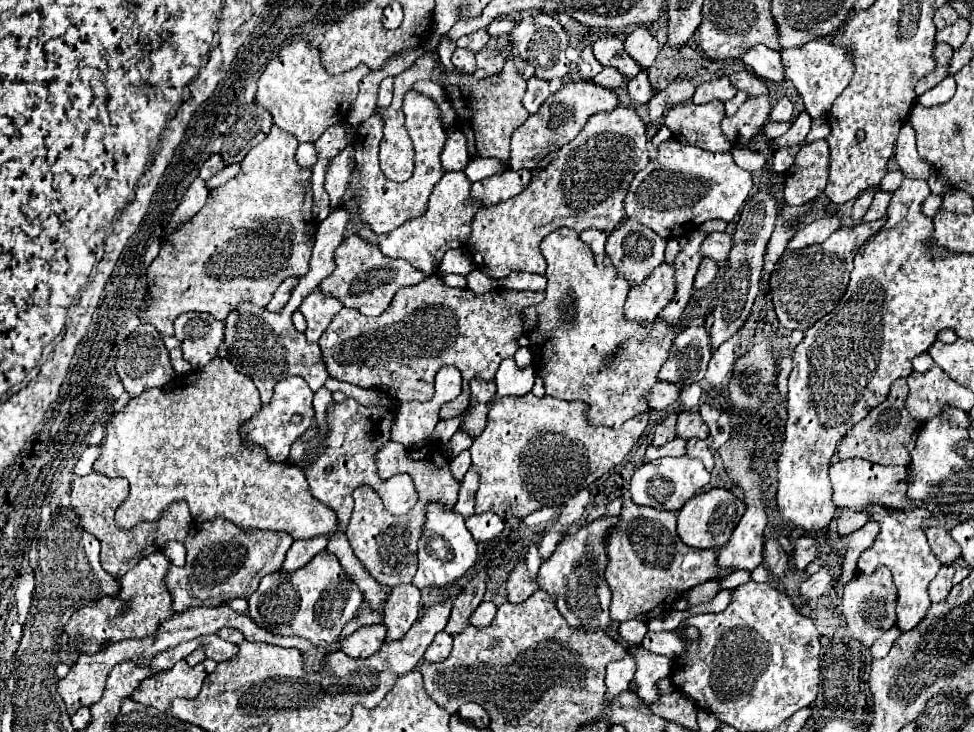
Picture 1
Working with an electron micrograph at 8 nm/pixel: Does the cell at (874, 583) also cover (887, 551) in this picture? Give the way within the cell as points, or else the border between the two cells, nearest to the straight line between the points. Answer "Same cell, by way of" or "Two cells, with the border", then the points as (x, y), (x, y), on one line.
Two cells, with the border (856, 575), (872, 574), (873, 572), (875, 572), (877, 568), (880, 568), (881, 566), (889, 568), (892, 574), (893, 582), (897, 587), (895, 625)

